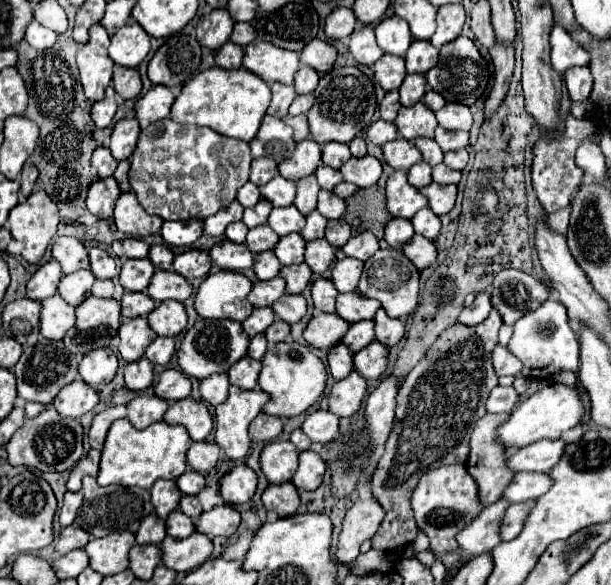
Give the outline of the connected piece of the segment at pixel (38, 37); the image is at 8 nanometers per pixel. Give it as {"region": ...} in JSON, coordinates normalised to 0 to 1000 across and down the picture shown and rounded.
{"region":[[[54,34],[54,38],[44,44],[41,68],[44,68],[54,82],[61,82],[61,85],[77,85],[77,82],[83,82],[83,79],[90,75],[90,68],[93,68],[93,58],[83,53],[87,51],[70,48],[64,38]]]}

